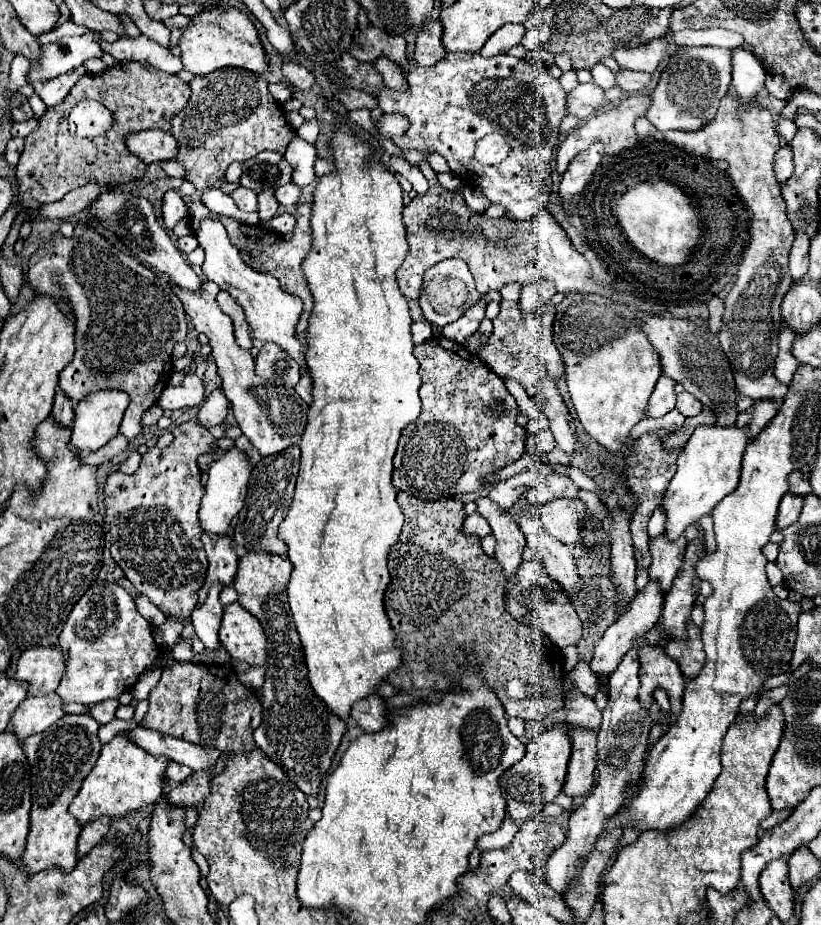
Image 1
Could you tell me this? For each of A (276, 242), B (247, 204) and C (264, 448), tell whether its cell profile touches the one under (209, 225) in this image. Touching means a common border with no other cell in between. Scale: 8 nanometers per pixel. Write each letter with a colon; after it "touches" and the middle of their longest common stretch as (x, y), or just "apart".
A: touches (286, 292)
B: apart
C: touches (300, 397)

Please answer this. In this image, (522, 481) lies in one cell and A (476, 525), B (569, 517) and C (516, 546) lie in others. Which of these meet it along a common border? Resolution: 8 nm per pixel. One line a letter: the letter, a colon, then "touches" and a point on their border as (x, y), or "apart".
A: apart
B: apart
C: touches (496, 504)

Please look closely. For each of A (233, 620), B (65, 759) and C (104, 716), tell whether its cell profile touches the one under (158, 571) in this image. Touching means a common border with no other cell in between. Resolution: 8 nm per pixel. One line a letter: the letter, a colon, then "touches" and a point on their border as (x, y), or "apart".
A: apart
B: apart
C: apart

